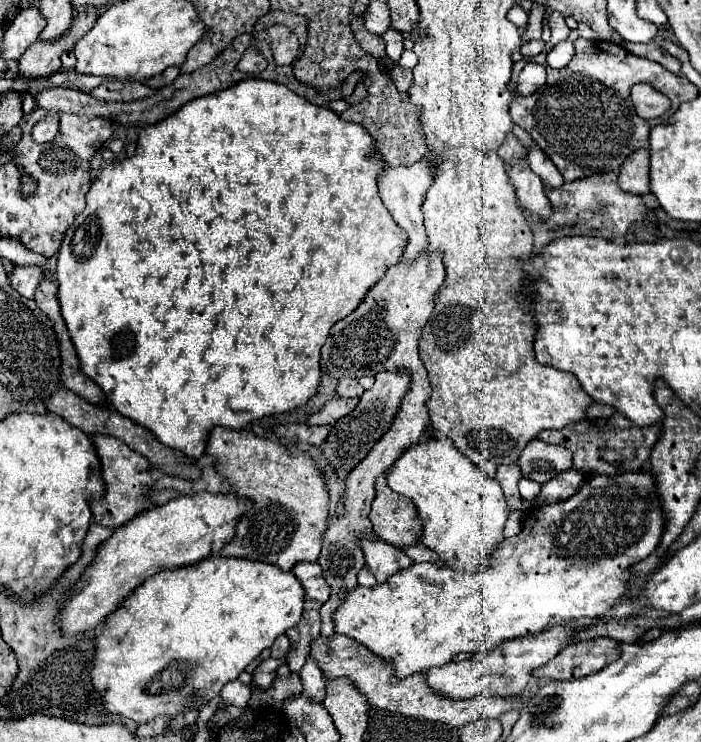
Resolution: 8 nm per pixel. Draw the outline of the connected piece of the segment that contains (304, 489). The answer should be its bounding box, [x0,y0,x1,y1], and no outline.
[206,427,328,571]

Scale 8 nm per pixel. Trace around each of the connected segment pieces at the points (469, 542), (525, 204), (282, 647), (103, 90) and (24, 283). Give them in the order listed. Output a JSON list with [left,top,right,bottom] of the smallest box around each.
[[388,437,508,573],[508,161,552,219],[270,635,290,661],[90,81,130,101],[10,267,44,299]]

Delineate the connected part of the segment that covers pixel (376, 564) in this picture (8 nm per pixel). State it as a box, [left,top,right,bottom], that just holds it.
[358,537,412,583]

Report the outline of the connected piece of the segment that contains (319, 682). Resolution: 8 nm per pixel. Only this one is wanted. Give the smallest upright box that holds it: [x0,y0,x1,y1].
[300,659,326,703]

